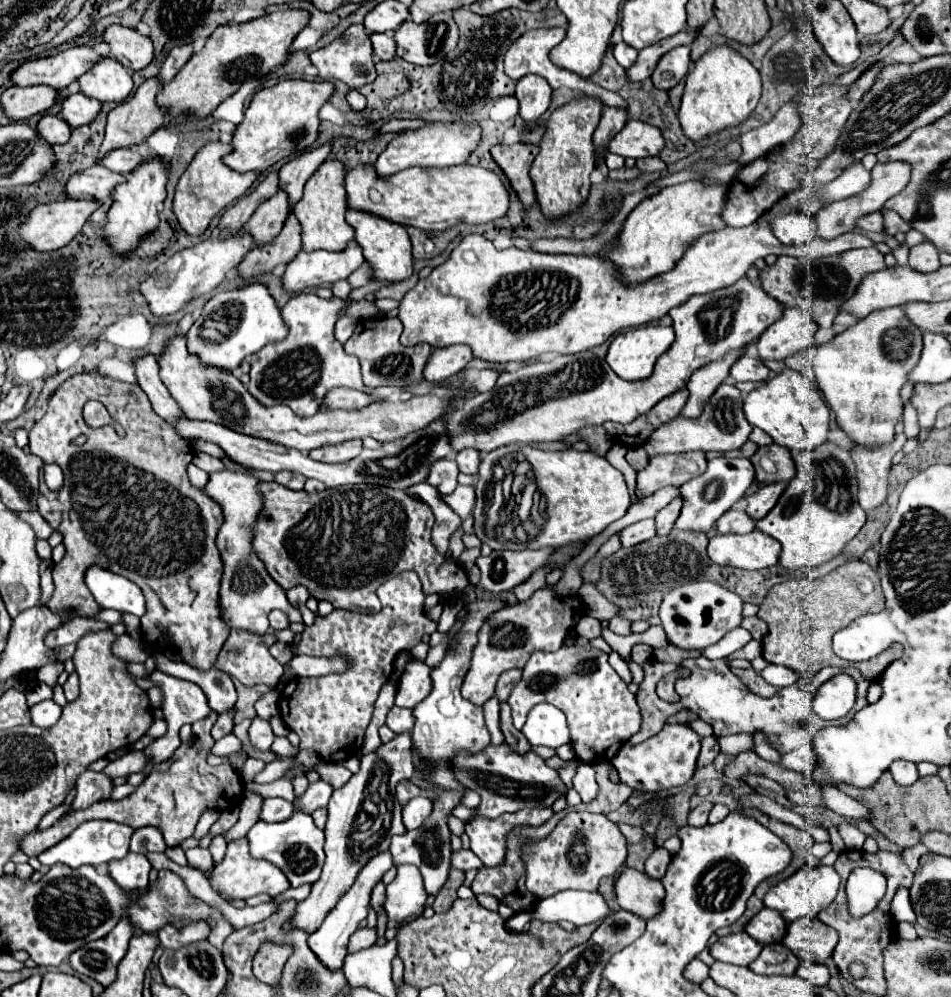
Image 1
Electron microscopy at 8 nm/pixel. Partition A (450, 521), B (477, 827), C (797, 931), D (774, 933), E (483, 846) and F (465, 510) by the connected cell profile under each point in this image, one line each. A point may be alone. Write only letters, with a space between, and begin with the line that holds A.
A
B E
C
D
F

